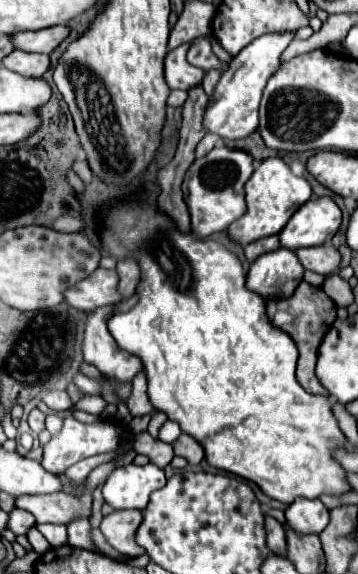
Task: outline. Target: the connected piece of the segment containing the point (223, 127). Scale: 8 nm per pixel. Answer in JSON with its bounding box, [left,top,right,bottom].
[204,32,294,140]

